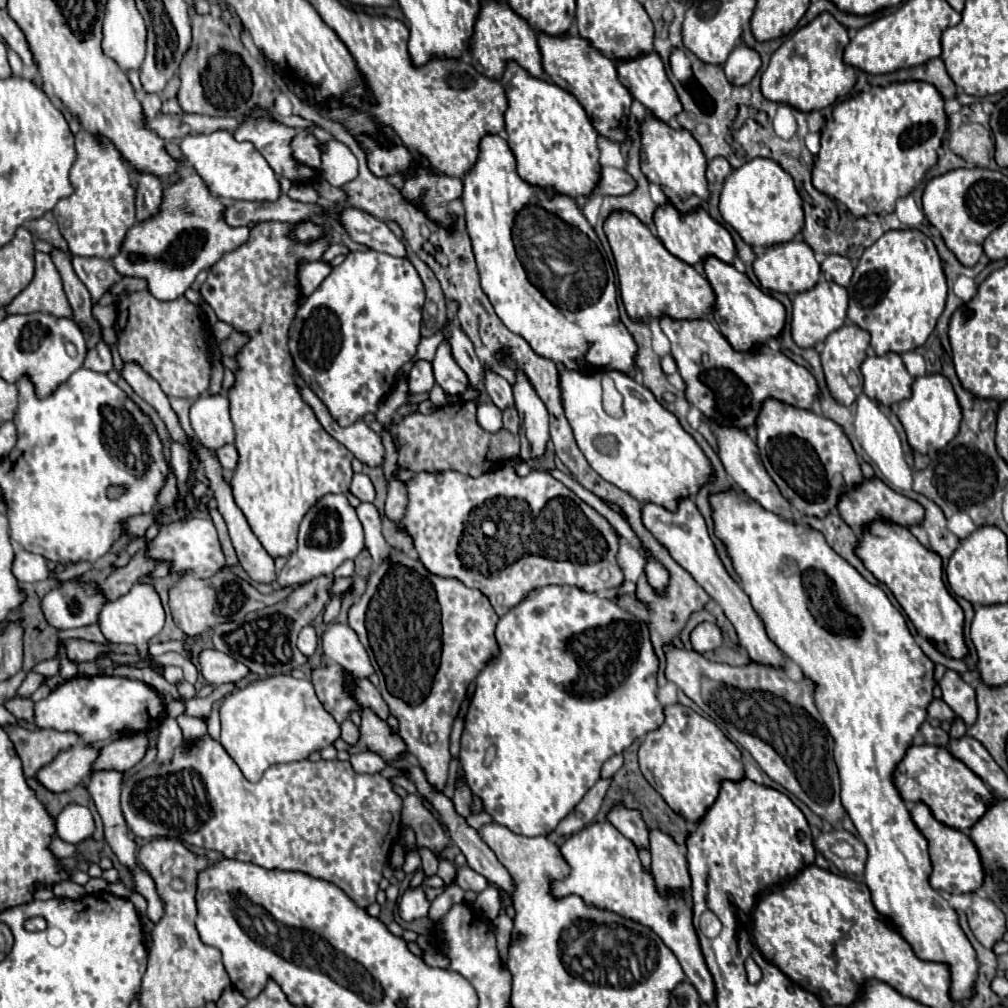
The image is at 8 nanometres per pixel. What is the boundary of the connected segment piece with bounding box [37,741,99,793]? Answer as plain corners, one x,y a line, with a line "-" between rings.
79,741
71,749
61,751
49,765
45,765
37,773
37,779
53,793
71,791
91,773
91,765
97,759
97,753
97,747

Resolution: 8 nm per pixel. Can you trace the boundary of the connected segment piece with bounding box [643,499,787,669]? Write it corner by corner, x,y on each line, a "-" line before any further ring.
683,499
679,503
679,509
677,513
671,513
659,505
653,505
653,503
647,503
643,505
643,523
645,527
669,549
671,557
691,573
691,577
711,595
711,599
715,599
723,613
727,615
727,619
733,623
735,631
737,631
737,639
739,639
739,647
747,651
749,659
751,661
757,661
761,665
767,665
767,667
775,667
775,669
781,669
785,665
785,655
779,651
779,647
767,637
765,633
765,627
763,627
763,621
761,617
755,613
751,601
749,601
749,595
741,589
739,583
735,583
731,579
731,575
727,573
723,561
719,559
719,553
717,553
717,547
715,543
711,541
709,537
709,531
707,531
707,525
705,525
705,519
703,515
699,513
697,505
691,501
691,499

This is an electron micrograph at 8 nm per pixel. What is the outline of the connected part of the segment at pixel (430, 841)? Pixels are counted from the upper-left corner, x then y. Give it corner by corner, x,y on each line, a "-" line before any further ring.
407,795
403,799
403,809
401,809
401,821
405,825
411,825
415,829
417,835
417,843
415,849
419,847
427,847
433,853
441,851
447,843
449,837
443,833
441,825
437,823
437,819
423,807
421,799
417,795

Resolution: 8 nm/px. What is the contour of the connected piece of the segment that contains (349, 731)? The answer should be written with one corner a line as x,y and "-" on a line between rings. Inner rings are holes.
351,721
341,723
341,739
343,739
347,745
357,745
357,737
359,737
359,729
357,729

